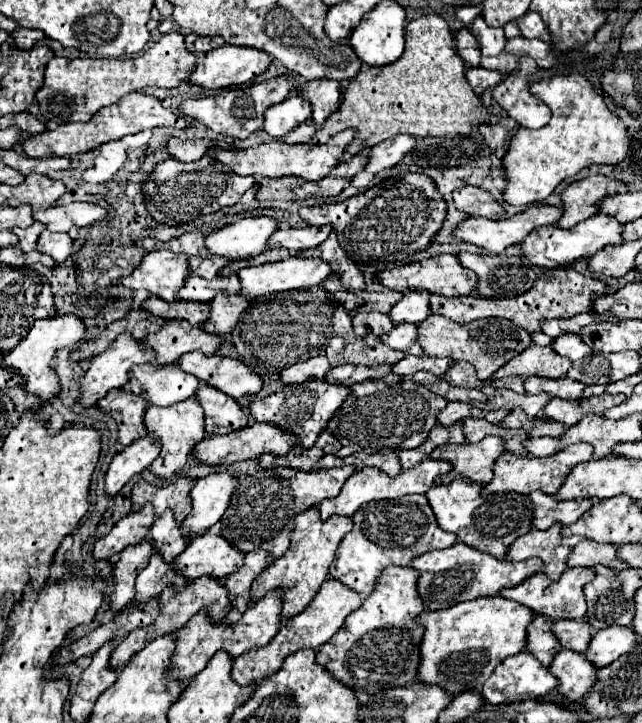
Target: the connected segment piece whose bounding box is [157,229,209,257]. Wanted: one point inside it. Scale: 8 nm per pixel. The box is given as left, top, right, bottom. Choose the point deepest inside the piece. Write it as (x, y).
(193, 243)

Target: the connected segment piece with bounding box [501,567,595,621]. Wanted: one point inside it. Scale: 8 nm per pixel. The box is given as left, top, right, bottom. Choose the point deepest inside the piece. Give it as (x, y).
(563, 599)

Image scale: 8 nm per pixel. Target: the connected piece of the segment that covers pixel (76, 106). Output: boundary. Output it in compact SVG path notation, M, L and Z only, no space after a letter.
M171 31L163 35L145 53L133 59L67 59L53 57L45 67L45 83L37 91L39 111L43 119L59 125L71 121L89 121L99 109L119 103L127 93L139 91L147 85L153 87L177 87L195 71L195 55L185 49L183 35Z

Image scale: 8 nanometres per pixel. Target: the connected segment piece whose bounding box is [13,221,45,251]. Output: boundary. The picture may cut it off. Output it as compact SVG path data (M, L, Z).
M35 221L31 227L27 227L27 229L13 229L13 233L19 237L19 247L21 247L21 251L35 251L37 249L37 239L39 239L39 235L41 235L41 231L43 231L45 227L43 227L43 223L39 223L39 221Z

